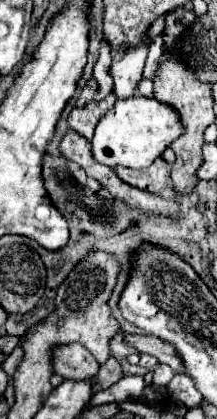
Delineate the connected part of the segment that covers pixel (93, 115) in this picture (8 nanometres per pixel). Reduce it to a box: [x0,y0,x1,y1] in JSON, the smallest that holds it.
[68,93,116,139]

